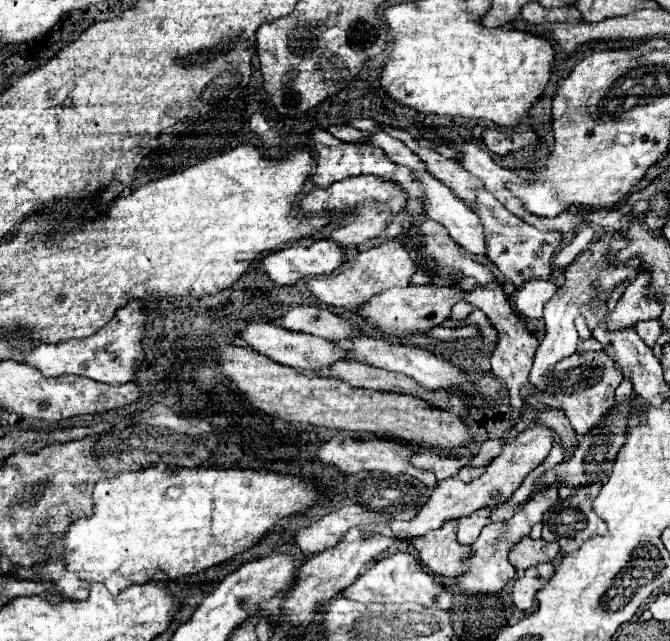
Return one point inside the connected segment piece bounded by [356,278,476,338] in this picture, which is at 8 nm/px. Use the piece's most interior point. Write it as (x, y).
(397, 312)

